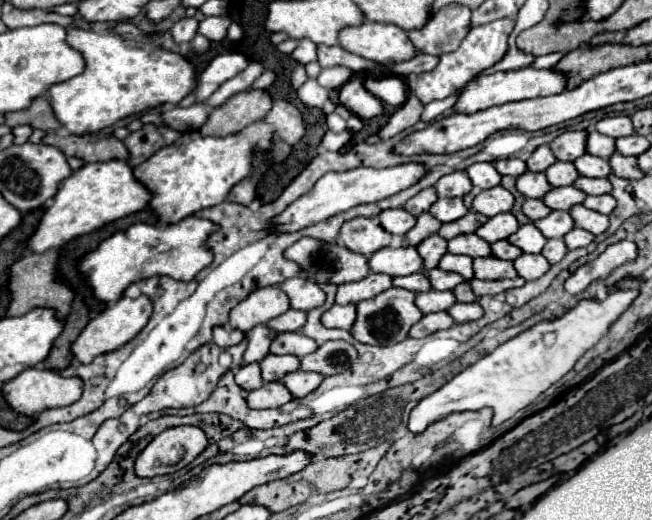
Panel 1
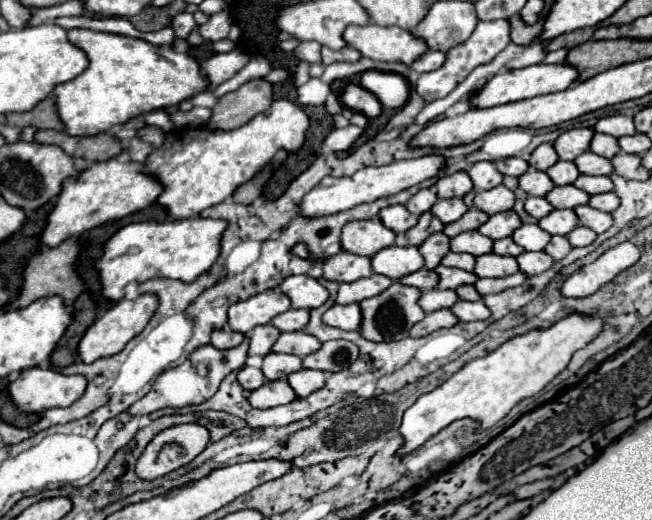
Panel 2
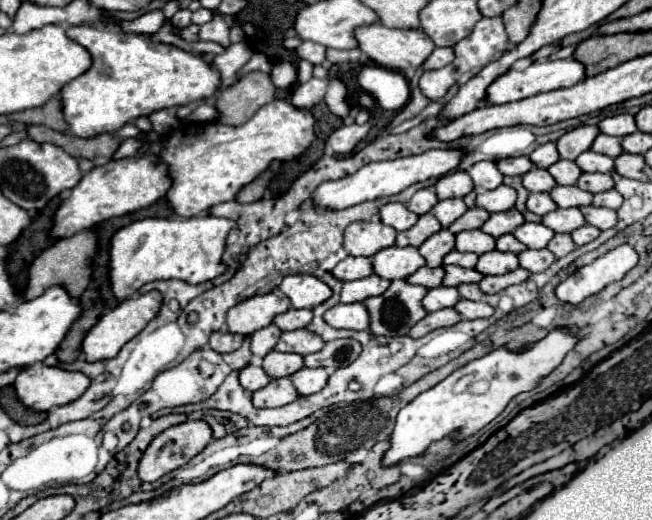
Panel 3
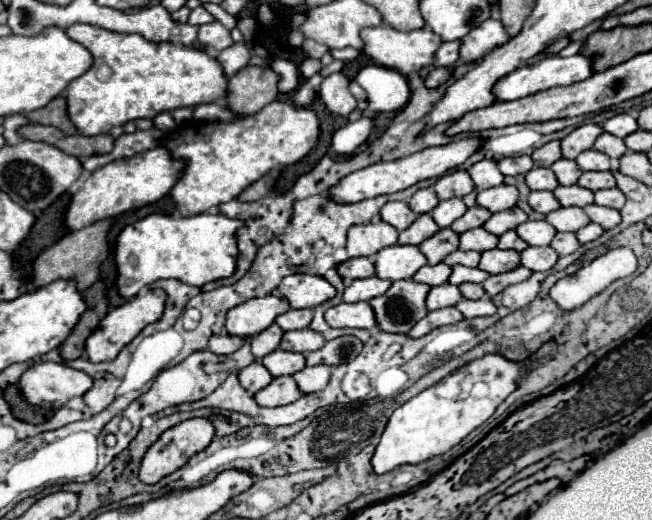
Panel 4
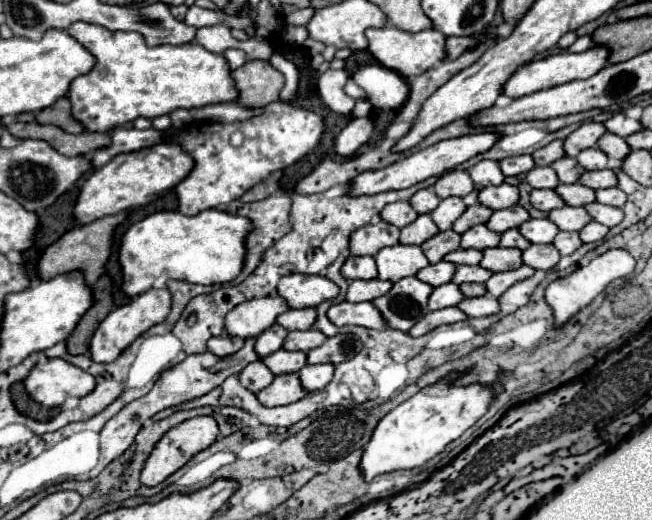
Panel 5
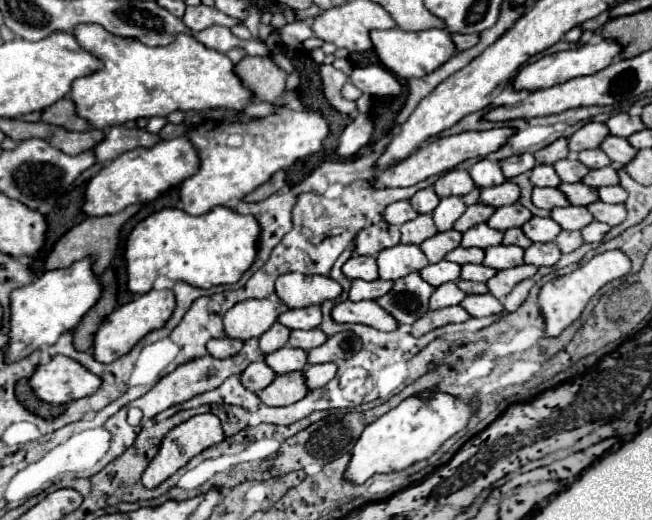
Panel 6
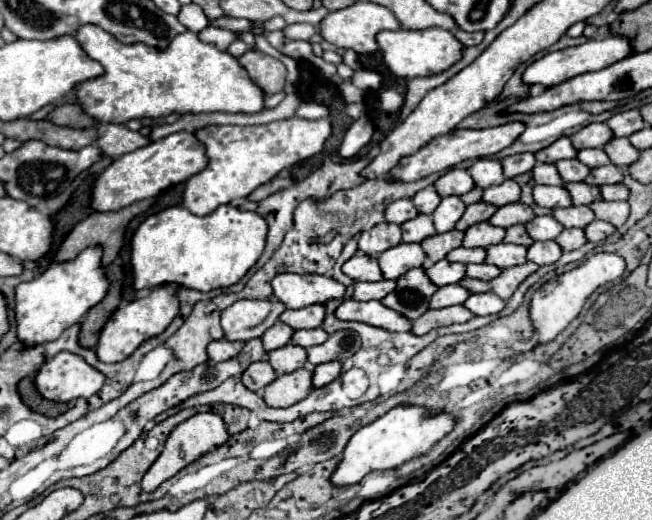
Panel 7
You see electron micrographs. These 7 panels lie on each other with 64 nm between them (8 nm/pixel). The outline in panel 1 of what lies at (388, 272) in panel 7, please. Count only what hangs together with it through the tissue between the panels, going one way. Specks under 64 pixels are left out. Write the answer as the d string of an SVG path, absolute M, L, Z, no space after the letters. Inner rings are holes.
M400 246L400 248L382 248L374 252L368 260L372 272L384 272L388 276L408 276L420 272L424 262L416 248Z

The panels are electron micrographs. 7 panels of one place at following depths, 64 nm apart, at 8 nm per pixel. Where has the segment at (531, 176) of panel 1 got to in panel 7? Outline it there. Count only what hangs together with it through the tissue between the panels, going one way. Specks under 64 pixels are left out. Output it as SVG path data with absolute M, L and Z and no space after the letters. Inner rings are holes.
M536 164L532 168L532 180L536 184L552 184L552 186L562 186L564 184L554 164Z

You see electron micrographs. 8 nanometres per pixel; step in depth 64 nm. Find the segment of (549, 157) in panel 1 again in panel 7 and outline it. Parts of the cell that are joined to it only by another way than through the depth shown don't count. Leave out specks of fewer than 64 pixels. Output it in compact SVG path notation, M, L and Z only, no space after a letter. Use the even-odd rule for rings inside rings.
M562 136L558 138L554 144L550 144L548 148L540 150L534 154L538 162L548 162L548 164L556 164L558 160L564 160L564 158L574 158L576 156L576 150L572 148L572 142L570 138Z

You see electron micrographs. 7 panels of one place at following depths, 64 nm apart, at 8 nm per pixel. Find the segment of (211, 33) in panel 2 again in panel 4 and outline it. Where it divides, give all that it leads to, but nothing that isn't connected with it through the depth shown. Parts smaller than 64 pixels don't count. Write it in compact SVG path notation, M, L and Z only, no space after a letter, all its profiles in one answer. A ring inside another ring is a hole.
M218 20L210 22L210 24L204 24L198 32L198 42L206 44L208 48L214 48L214 50L224 50L228 46L232 46L232 38L230 38L230 30L224 28Z

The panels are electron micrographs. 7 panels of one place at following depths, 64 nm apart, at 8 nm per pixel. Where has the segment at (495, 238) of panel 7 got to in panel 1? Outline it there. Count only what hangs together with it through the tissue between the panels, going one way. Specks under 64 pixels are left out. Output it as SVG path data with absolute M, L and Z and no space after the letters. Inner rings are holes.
M460 234L460 236L456 236L448 242L448 252L478 258L478 256L488 256L490 254L490 244L476 234Z

